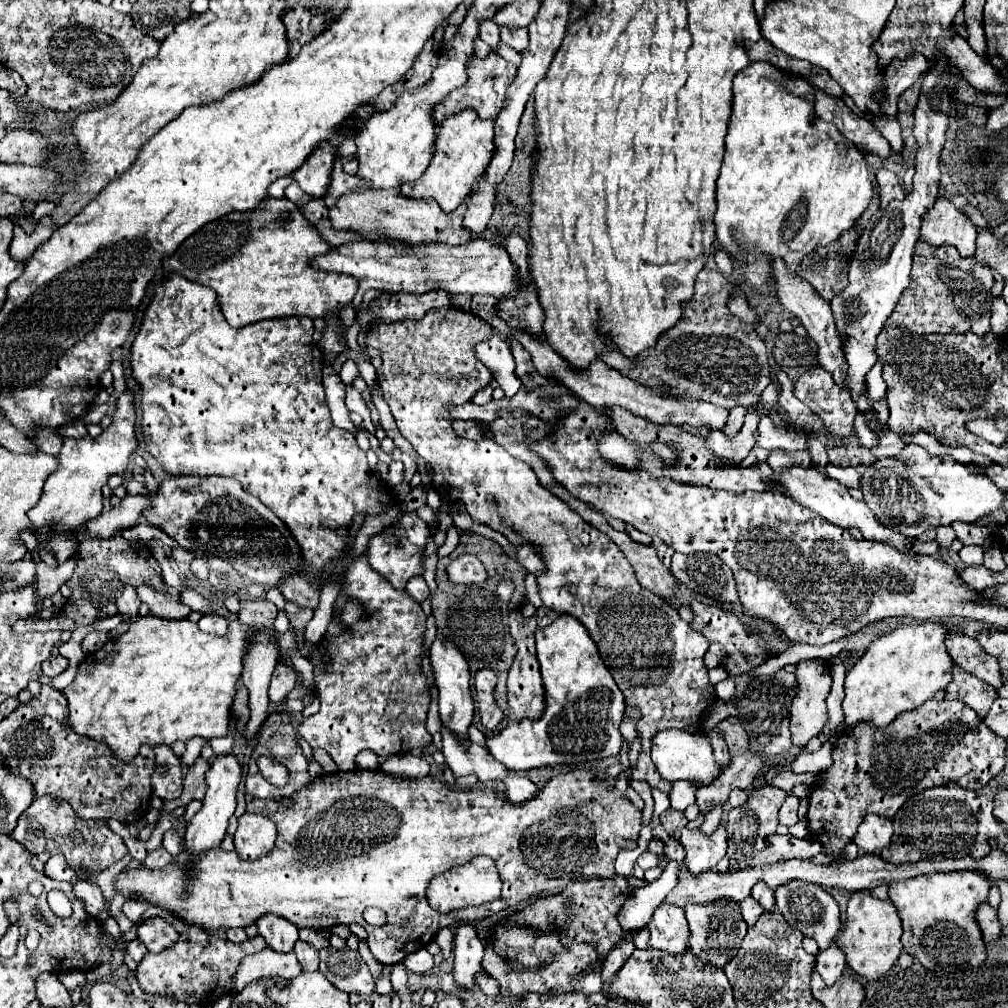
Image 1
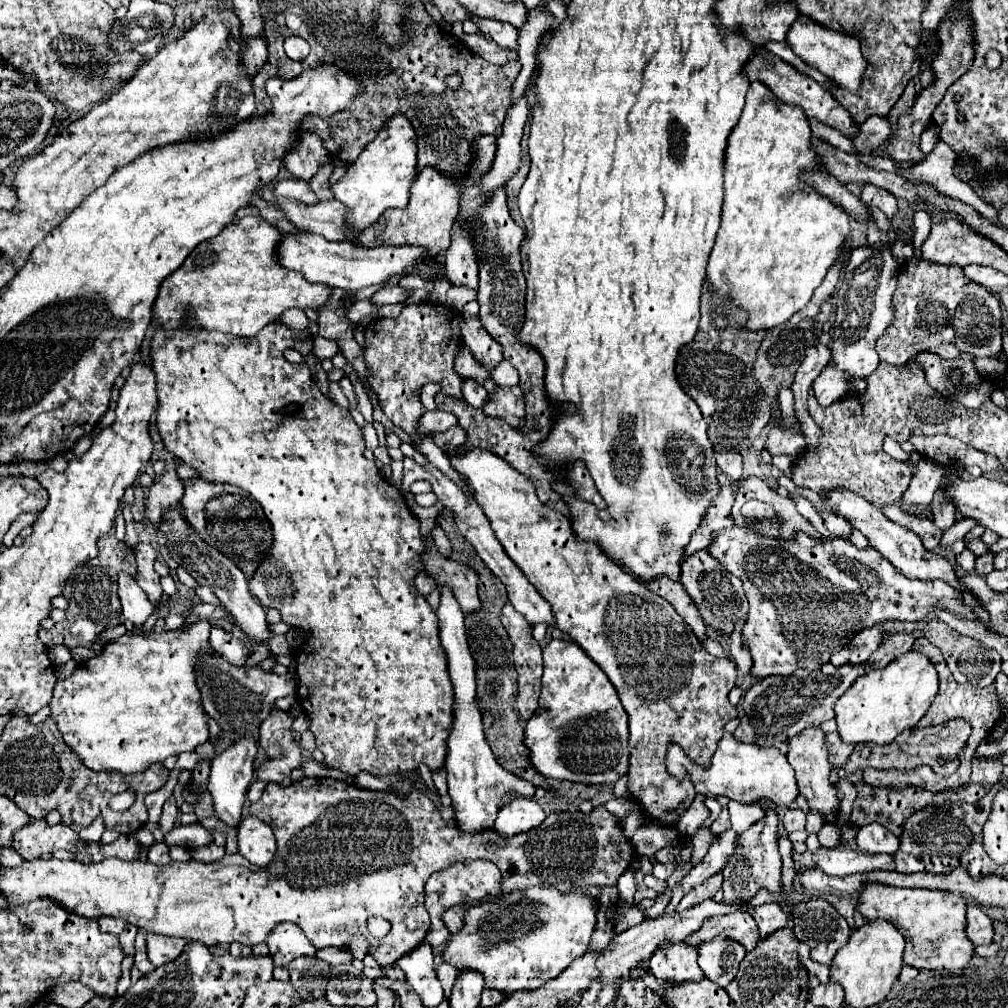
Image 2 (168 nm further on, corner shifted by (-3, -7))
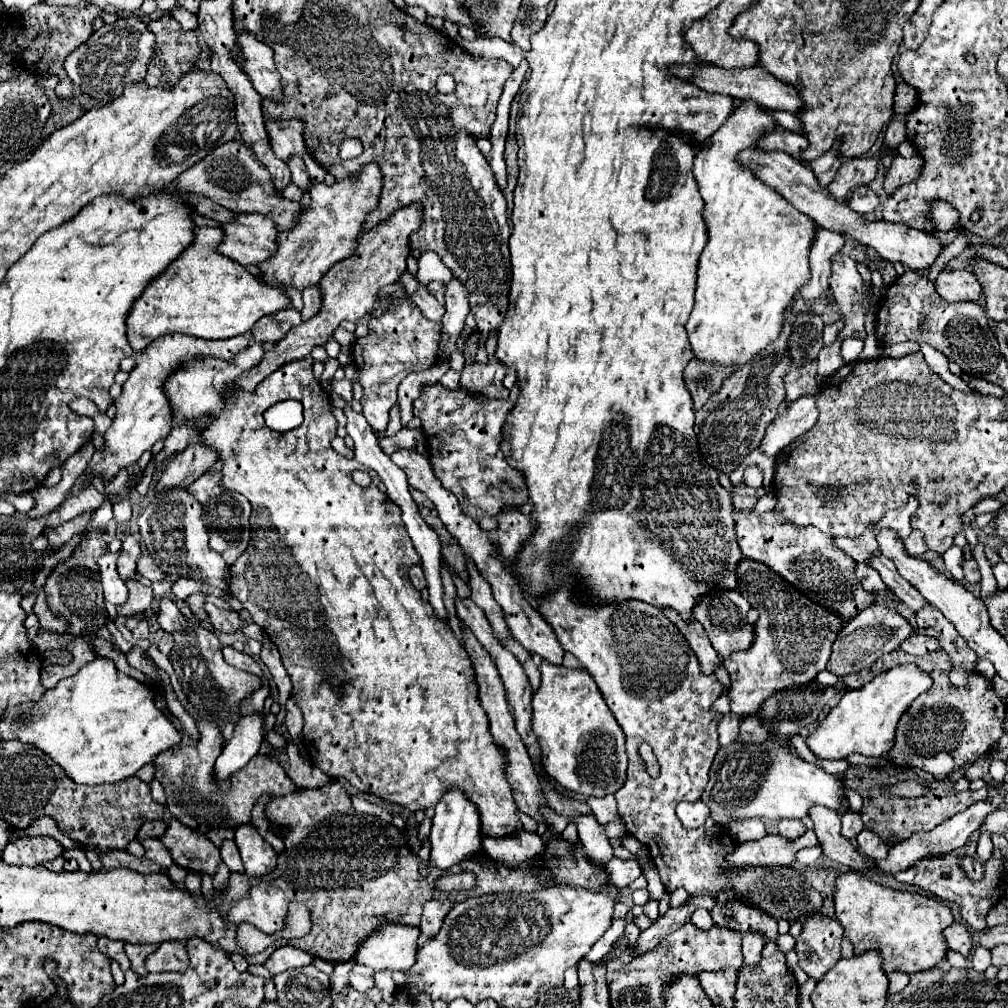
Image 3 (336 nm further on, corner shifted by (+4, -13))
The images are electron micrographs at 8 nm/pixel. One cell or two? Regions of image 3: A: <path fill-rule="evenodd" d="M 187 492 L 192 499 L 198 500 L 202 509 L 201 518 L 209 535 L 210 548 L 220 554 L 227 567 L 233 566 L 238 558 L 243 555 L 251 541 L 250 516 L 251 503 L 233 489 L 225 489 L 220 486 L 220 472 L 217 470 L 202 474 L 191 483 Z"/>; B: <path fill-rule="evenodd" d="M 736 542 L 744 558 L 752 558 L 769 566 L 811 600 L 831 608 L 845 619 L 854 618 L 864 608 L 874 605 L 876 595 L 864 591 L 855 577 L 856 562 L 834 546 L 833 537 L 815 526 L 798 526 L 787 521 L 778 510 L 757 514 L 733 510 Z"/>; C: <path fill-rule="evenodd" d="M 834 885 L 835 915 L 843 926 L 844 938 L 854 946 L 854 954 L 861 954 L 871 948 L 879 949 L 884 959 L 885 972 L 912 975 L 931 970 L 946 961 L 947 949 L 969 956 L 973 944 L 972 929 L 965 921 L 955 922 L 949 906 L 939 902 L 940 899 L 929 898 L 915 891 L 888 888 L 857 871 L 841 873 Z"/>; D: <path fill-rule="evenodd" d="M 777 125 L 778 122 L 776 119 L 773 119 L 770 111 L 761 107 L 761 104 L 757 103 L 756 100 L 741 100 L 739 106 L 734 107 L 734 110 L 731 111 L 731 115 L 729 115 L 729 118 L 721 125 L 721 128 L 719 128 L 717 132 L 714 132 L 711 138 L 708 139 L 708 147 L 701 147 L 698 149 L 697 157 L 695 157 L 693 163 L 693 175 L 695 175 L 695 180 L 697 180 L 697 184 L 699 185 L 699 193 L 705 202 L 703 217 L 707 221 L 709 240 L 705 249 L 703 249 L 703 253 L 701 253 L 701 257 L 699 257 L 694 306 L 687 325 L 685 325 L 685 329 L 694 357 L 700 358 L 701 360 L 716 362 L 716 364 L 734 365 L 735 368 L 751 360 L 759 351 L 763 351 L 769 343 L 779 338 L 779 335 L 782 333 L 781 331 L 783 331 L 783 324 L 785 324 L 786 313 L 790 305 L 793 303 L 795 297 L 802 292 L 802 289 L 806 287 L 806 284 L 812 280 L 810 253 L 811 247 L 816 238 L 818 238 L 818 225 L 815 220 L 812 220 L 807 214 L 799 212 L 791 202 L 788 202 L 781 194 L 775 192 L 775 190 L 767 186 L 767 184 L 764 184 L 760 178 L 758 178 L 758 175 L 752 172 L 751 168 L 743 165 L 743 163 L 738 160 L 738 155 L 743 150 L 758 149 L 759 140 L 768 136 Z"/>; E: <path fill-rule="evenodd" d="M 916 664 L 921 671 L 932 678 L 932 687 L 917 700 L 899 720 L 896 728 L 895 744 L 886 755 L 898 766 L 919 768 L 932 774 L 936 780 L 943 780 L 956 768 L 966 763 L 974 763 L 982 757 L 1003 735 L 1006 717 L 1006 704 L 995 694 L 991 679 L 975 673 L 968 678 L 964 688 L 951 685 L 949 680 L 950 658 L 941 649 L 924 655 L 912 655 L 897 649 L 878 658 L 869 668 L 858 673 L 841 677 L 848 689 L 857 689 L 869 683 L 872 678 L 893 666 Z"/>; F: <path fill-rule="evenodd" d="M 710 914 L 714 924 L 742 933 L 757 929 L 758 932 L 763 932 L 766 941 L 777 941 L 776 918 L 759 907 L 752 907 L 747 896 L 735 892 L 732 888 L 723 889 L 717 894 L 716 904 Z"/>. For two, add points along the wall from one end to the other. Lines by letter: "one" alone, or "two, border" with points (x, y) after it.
A: one
B: one
C: two, border (954, 921), (942, 932), (948, 948)
D: one
E: one
F: one

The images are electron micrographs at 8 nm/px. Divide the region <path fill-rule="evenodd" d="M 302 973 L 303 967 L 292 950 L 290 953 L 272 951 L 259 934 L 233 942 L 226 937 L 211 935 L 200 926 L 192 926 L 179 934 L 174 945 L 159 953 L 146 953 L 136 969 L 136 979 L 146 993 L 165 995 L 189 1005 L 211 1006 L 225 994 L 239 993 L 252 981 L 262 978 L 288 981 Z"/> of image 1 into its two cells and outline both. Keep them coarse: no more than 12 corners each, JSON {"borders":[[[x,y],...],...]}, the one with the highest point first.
{"borders":[[[200,926],[146,953],[146,993],[211,1006],[234,994],[237,966],[265,946]],[[265,946],[246,955],[234,975],[234,993],[252,981],[288,981],[304,973],[296,954]]]}

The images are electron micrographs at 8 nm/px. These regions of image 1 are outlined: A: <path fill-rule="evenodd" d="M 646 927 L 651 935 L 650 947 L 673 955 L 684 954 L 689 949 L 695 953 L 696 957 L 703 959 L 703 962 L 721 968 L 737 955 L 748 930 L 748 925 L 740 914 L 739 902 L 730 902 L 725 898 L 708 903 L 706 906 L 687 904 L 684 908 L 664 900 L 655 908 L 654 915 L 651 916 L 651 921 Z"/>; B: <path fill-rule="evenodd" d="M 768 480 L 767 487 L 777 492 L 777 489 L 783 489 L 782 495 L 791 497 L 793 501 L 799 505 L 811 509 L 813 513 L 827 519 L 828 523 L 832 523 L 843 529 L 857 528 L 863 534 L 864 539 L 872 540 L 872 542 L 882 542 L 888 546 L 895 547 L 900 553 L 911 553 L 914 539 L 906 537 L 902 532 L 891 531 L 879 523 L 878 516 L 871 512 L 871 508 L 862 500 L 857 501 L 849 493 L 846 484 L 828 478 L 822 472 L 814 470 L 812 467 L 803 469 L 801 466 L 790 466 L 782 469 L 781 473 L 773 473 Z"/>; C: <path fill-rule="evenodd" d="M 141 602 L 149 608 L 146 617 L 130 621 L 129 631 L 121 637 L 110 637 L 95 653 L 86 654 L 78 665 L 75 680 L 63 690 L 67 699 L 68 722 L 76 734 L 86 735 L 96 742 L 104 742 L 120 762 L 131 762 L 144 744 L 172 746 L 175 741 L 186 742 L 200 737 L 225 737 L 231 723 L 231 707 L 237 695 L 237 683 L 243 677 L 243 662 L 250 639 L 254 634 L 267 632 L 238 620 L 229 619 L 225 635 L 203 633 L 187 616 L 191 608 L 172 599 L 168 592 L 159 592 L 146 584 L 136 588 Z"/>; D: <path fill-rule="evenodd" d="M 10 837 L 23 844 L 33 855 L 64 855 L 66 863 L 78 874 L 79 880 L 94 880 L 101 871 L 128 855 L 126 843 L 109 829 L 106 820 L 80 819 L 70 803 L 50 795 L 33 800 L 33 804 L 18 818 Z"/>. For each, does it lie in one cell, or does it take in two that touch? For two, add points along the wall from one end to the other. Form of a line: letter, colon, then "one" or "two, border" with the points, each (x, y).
A: two, border (684, 908), (683, 913), (689, 931), (689, 948)
B: one
C: two, border (148, 615), (166, 619), (186, 618)
D: one

